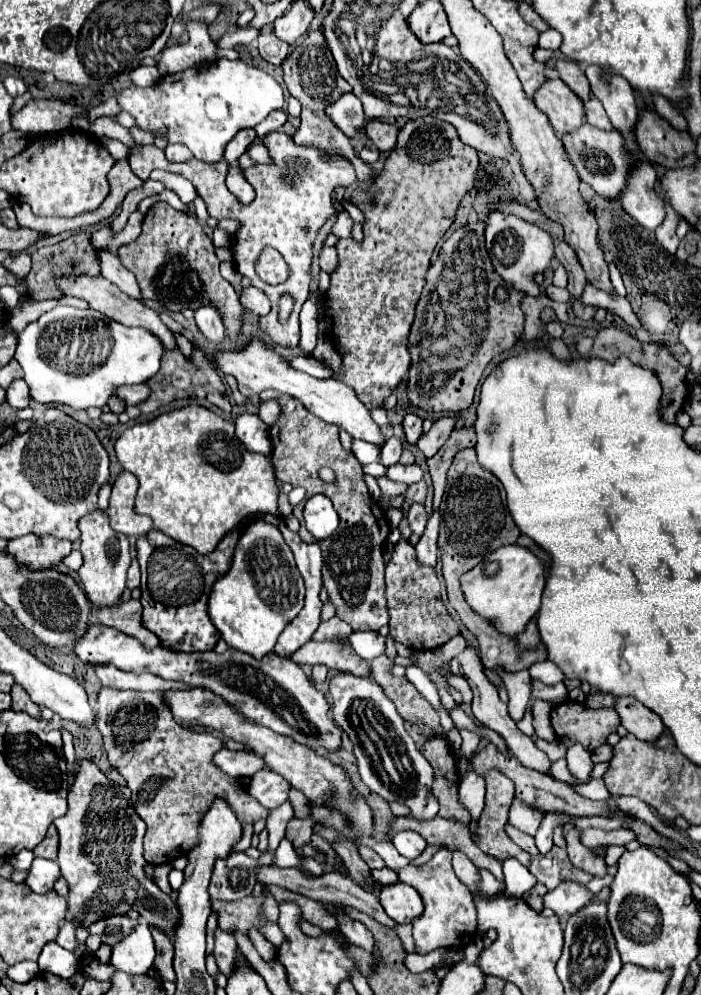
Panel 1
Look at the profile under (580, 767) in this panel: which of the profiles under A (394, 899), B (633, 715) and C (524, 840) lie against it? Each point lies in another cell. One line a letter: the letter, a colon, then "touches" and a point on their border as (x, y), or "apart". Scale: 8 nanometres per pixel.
A: apart
B: apart
C: apart

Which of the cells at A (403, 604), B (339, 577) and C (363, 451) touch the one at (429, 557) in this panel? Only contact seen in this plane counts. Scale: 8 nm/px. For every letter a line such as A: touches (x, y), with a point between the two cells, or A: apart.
A: touches (419, 561)
B: apart
C: apart

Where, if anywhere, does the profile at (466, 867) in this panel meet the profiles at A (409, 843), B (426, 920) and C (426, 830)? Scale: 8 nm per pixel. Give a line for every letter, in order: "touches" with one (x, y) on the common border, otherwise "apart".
A: apart
B: touches (457, 875)
C: touches (468, 857)

